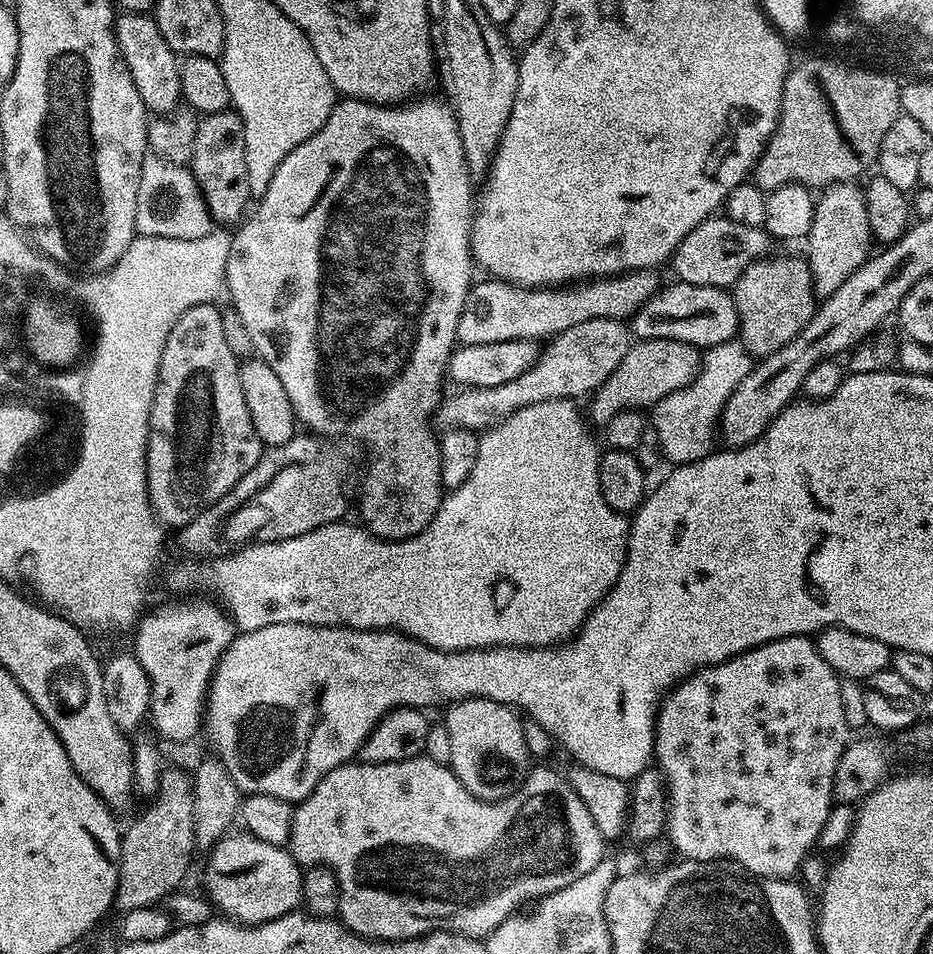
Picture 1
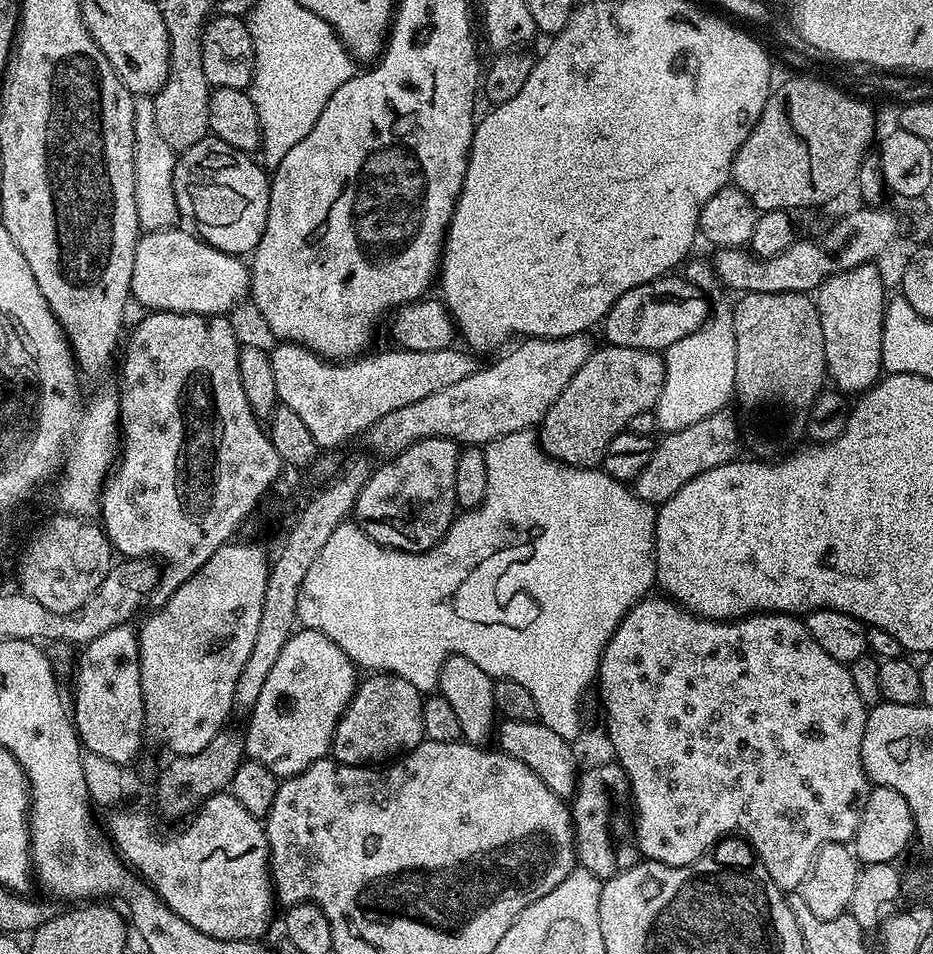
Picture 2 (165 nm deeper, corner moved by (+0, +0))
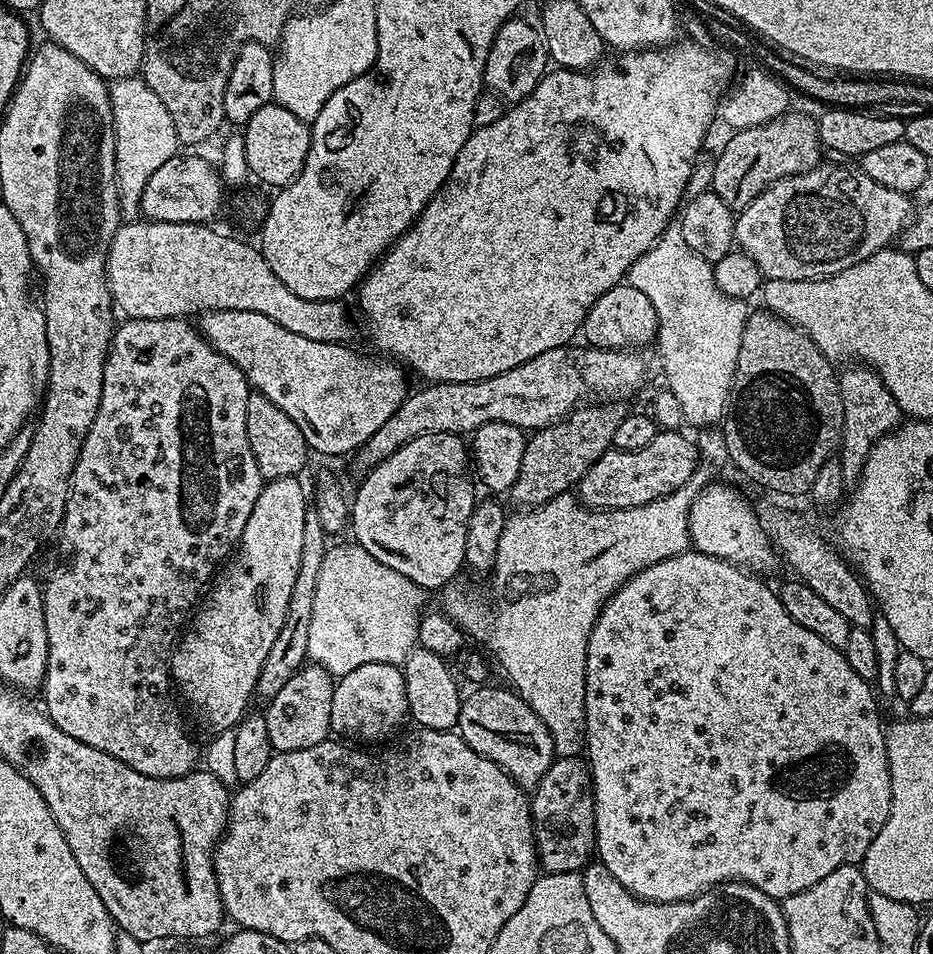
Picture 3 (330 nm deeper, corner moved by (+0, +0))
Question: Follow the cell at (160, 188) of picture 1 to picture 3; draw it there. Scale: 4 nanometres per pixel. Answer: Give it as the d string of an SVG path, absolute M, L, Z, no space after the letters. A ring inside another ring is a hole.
M139 75L111 81L108 84L108 97L116 143L116 185L120 191L120 211L125 221L132 222L137 219L142 190L146 190L150 174L177 155L174 118L170 118L170 110L162 106L158 94L154 94L154 90L150 90L148 83Z

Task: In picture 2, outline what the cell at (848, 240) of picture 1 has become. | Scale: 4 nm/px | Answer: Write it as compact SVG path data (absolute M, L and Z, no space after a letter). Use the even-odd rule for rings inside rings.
M872 262L839 272L821 282L814 299L822 322L827 379L845 394L865 392L881 379L884 363L886 289L882 274Z

